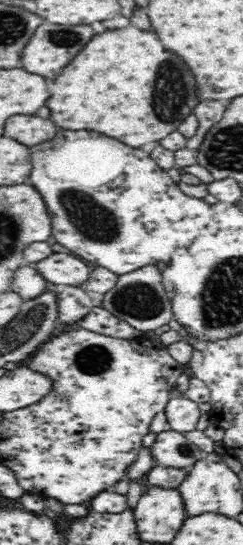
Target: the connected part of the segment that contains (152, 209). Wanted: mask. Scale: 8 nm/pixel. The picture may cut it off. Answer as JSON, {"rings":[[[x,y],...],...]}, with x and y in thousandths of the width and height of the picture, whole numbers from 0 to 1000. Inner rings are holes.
{"rings":[[[247,239],[230,246],[230,253],[214,253],[198,261],[173,261],[156,268],[132,268],[123,283],[132,283],[132,330],[123,334],[173,356],[181,374],[198,380],[222,440],[230,440],[235,448],[251,448],[272,462],[399,488],[424,488],[469,503],[527,503],[527,499],[568,495],[609,484],[700,479],[724,466],[741,464],[741,459],[757,461],[790,444],[802,444],[823,422],[856,411],[856,404],[872,396],[864,374],[840,371],[840,365],[782,361],[749,354],[733,339],[691,321],[691,314],[658,308],[626,294],[613,272],[535,272],[535,268],[519,268],[519,264],[469,257],[469,253],[444,253],[428,246],[387,242],[387,239]]]}

